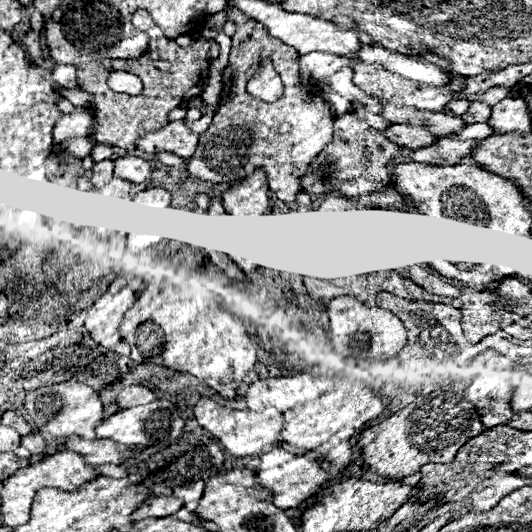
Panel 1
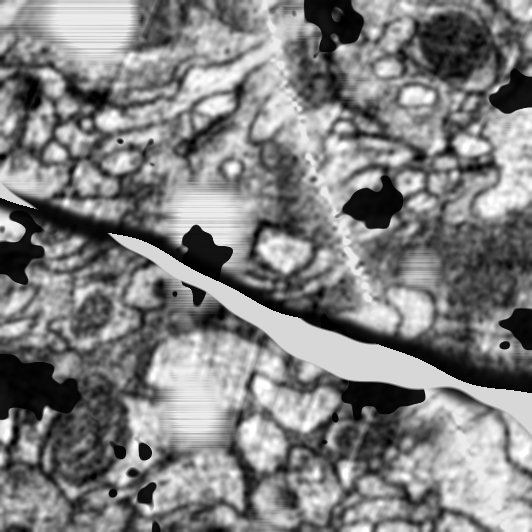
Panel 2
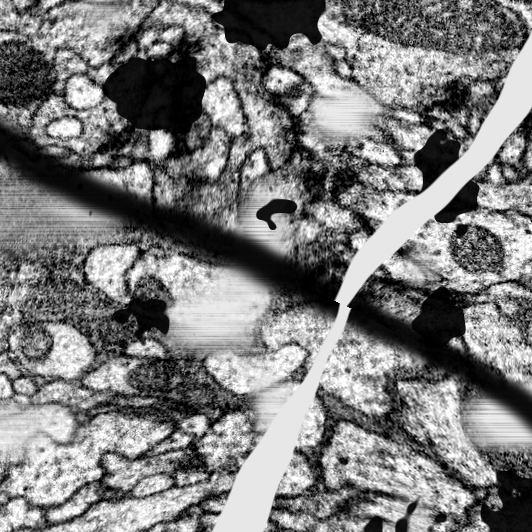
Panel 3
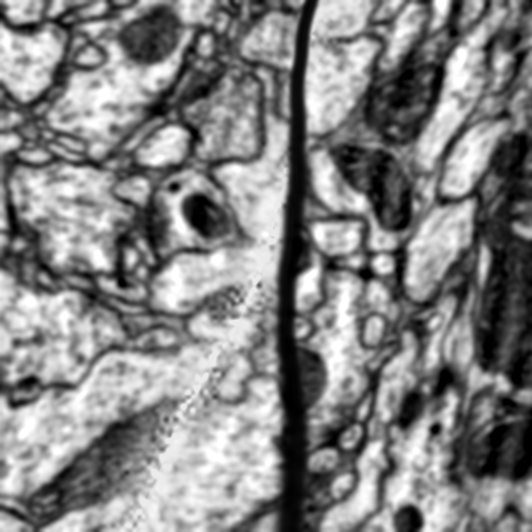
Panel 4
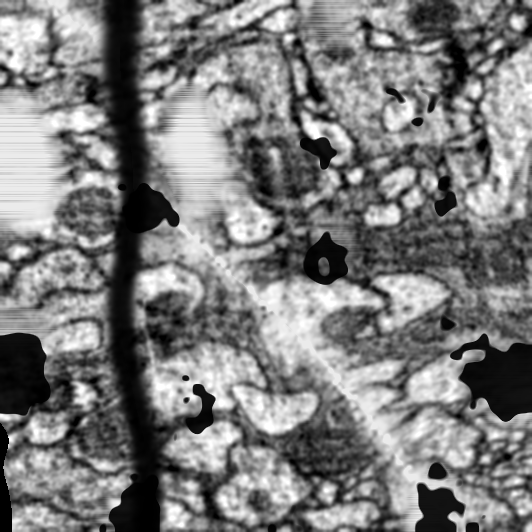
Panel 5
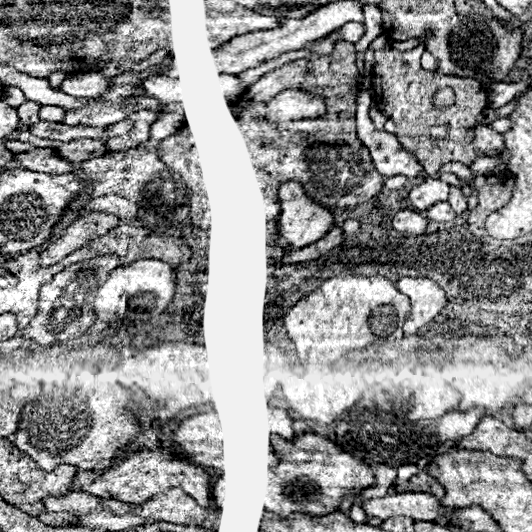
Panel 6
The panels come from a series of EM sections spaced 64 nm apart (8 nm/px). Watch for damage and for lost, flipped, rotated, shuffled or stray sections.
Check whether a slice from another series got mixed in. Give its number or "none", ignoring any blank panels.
4

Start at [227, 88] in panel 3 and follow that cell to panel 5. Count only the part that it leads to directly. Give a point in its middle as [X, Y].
[226, 108]

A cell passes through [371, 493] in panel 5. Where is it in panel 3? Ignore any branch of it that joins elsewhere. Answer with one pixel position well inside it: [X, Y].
[178, 441]

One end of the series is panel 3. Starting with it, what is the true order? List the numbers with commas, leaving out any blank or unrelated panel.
3, 2, 1, 6, 5

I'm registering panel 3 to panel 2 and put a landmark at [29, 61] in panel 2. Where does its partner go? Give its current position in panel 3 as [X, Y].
[502, 68]

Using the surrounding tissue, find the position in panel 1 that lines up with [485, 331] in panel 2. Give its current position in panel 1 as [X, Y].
[30, 340]

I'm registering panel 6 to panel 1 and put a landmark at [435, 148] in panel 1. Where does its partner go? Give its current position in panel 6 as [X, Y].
[58, 156]

